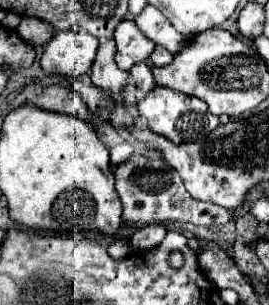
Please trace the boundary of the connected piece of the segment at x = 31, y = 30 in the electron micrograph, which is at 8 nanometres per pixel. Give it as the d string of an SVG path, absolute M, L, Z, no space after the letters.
M23 17L19 27L17 27L17 33L19 37L23 37L27 43L39 47L39 45L45 45L53 33L49 33L49 23L41 21L41 19L33 19L33 17Z

